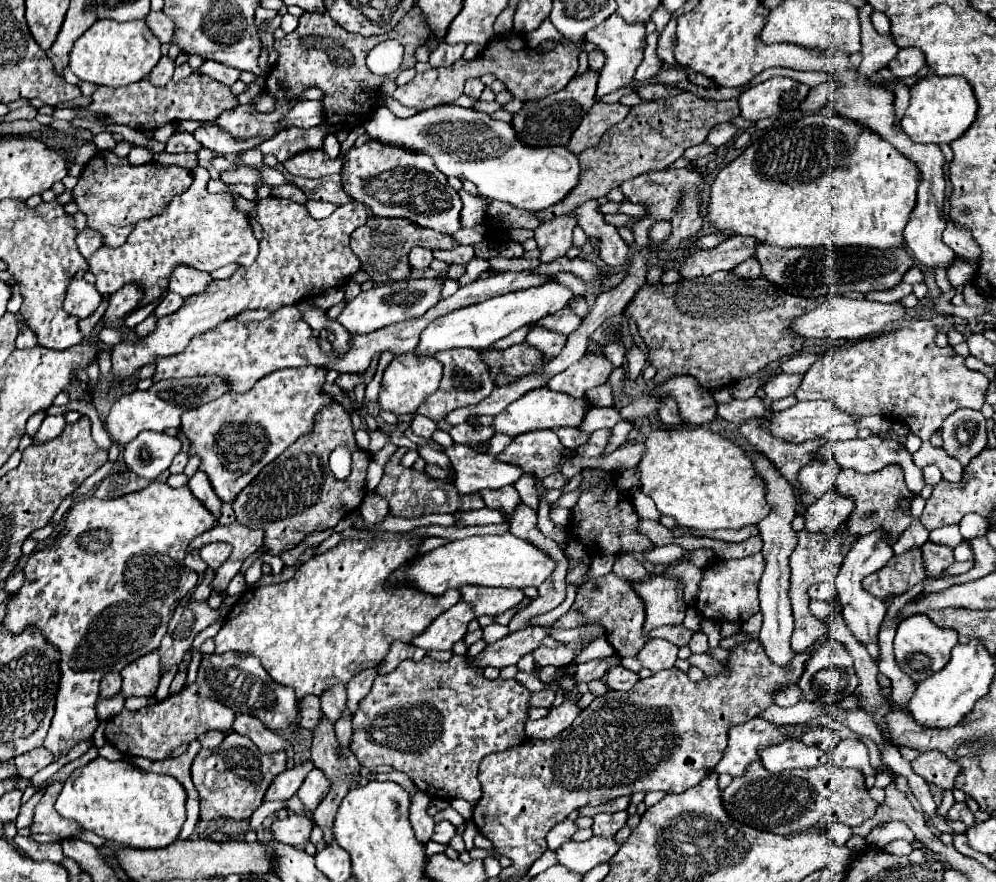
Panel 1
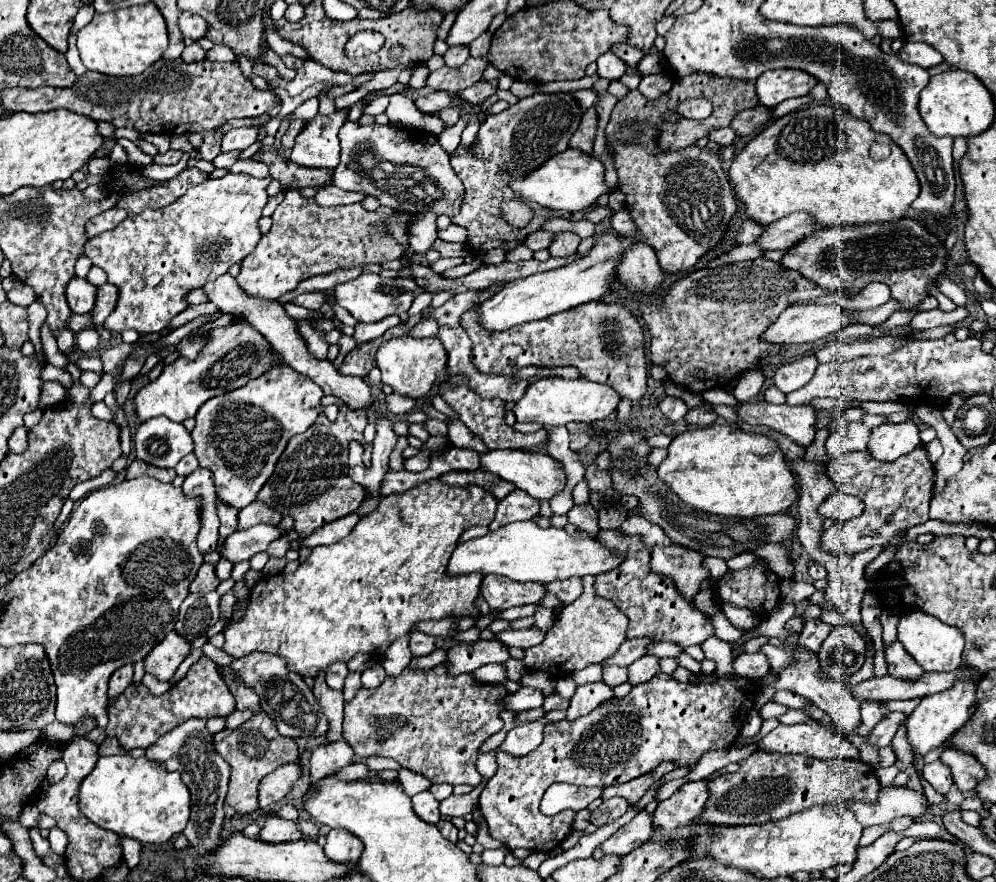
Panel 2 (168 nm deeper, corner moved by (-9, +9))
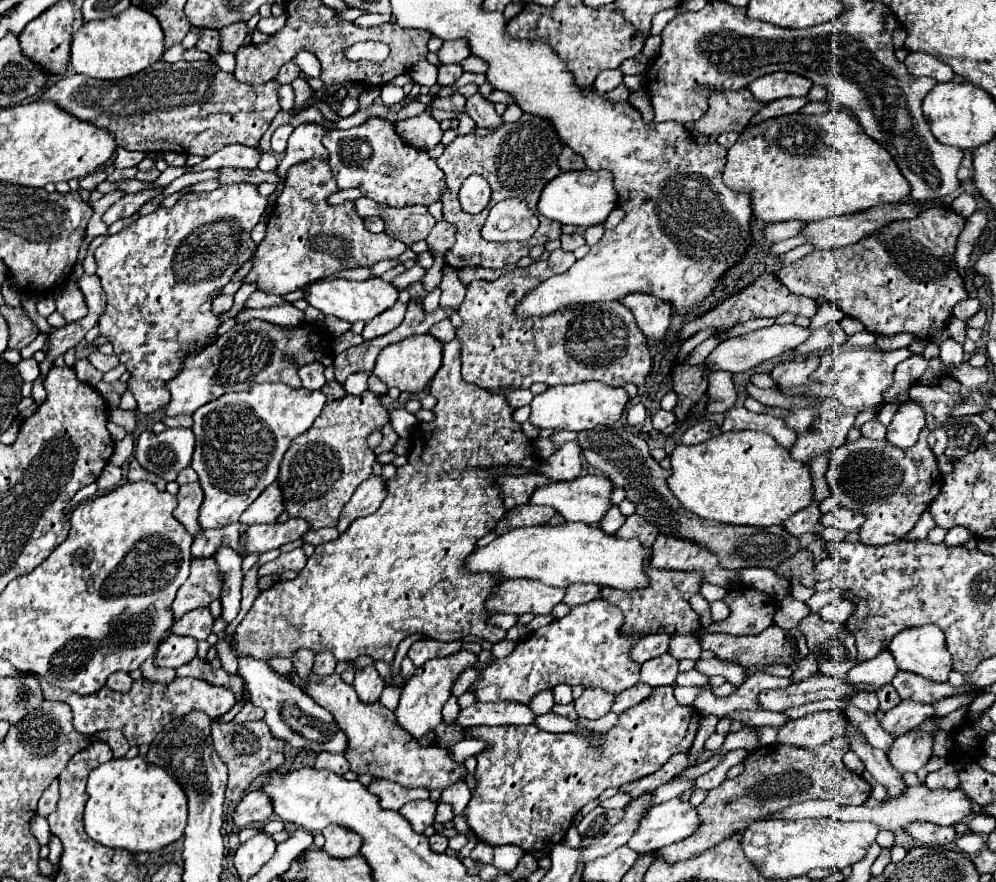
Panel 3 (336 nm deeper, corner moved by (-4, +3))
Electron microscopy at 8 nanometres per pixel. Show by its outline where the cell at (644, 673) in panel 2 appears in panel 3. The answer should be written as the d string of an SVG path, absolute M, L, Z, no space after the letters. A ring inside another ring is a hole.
M662 654L654 660L648 660L640 668L640 682L648 686L666 686L674 684L678 674L678 660L670 654Z

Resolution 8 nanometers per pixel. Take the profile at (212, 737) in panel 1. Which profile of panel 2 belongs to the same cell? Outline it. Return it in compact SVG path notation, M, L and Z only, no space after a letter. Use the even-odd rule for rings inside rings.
M235 710L235 712L231 712L229 716L227 716L227 728L239 728L239 724L243 724L243 722L247 722L249 718L253 716L253 712L247 712L247 710Z

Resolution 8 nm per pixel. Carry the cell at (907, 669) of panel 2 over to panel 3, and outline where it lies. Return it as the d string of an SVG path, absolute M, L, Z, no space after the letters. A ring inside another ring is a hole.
M898 670L892 686L898 690L902 700L912 700L912 702L924 702L930 704L934 700L940 700L944 696L952 696L952 694L960 694L960 692L974 692L976 688L954 688L948 684L938 684L934 680L928 678L920 678L918 674L912 672L902 672Z

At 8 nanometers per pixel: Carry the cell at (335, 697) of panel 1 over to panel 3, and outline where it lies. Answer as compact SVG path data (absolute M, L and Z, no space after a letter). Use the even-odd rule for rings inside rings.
M326 652L316 654L314 672L318 676L330 676L330 674L334 674L334 670L336 670L336 658L332 654L326 654Z

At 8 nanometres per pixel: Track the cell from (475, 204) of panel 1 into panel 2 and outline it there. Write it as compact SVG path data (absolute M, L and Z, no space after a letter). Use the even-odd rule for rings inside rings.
M533 94L529 98L519 100L515 106L509 106L505 112L489 116L481 122L475 142L465 148L457 146L451 154L451 166L455 174L461 178L465 186L465 196L459 208L459 214L451 218L453 224L463 226L467 230L467 246L477 252L487 252L493 248L501 248L505 252L521 246L525 238L543 228L543 224L551 218L571 218L559 212L551 212L545 208L535 210L535 218L527 228L515 230L507 222L499 218L499 204L503 200L519 198L517 192L511 192L507 184L499 180L499 168L507 168L511 176L527 176L539 168L539 164L547 162L551 156L565 152L569 138L577 130L581 122L581 108L571 94Z

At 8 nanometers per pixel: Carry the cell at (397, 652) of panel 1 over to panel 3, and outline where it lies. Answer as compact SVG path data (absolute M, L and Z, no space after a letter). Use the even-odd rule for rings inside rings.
M418 640L412 644L408 658L414 662L414 666L422 666L430 658L438 656L450 656L462 648L462 640L452 640L452 642L440 642L440 640Z

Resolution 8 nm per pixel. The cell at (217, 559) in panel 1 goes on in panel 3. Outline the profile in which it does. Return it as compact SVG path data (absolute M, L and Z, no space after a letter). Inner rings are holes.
M290 518L284 524L254 524L240 534L238 546L244 550L244 556L264 554L286 542L302 538L304 532L308 532L308 522L302 518Z

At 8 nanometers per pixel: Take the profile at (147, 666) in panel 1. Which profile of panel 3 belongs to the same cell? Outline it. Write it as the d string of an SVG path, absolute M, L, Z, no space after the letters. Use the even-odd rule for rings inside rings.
M170 634L166 642L162 642L156 650L154 664L158 668L178 668L190 662L196 656L196 640L190 636L174 636Z

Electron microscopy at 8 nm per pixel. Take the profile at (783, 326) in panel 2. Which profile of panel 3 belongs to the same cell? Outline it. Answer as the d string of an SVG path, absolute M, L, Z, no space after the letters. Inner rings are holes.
M772 324L768 328L760 328L756 332L748 332L744 336L736 336L730 340L720 342L712 354L706 358L706 366L710 370L728 370L732 374L736 372L746 372L750 368L754 368L756 364L776 358L788 350L794 350L798 344L802 344L808 336L812 334L812 328L802 328L796 324Z

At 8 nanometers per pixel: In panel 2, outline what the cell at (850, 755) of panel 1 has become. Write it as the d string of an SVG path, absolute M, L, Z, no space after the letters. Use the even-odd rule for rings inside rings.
M887 712L885 720L881 720L875 726L875 730L871 732L869 742L875 744L877 748L889 746L891 740L893 740L893 736L895 736L895 732L899 730L899 726L905 724L905 720L907 720L907 714L903 714L903 712Z

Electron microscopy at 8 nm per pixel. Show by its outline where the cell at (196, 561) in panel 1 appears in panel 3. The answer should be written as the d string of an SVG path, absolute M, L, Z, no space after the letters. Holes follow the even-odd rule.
M190 482L178 488L178 506L174 510L174 516L178 522L184 524L184 528L190 532L190 536L198 536L202 534L202 526L198 524L198 510L202 506L204 500L204 492L200 482Z

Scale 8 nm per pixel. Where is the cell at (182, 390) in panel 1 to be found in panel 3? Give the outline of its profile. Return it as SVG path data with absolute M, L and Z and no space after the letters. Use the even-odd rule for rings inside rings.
M248 320L246 324L236 324L226 334L218 336L206 348L190 354L184 360L182 370L166 382L172 398L164 408L164 416L180 416L180 414L194 414L200 406L224 396L226 392L242 392L250 390L258 382L286 382L292 388L302 386L298 378L298 368L306 362L322 362L324 366L332 364L330 356L318 354L318 344L328 346L330 338L324 334L322 328L314 324L302 324L284 332L276 324L264 320ZM288 356L294 362L288 362Z

